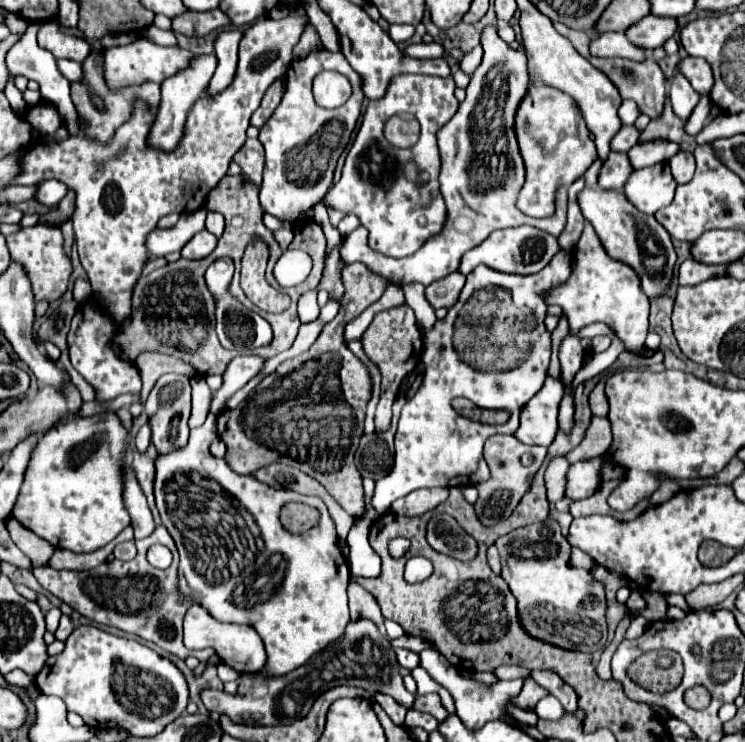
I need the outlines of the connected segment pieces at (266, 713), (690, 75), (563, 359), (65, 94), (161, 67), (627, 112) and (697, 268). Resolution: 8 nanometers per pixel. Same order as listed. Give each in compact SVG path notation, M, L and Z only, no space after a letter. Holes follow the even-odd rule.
M368 620L350 622L342 640L336 640L336 644L330 644L326 652L320 652L314 656L314 660L308 660L302 668L296 668L294 672L280 676L280 680L254 680L254 678L240 678L240 686L236 694L228 694L224 690L204 690L202 702L208 708L208 712L218 712L220 716L226 714L236 724L248 724L248 726L276 726L276 724L292 724L296 720L302 720L318 694L326 692L326 688L334 686L360 686L374 692L386 692L394 696L400 704L412 706L412 694L404 688L402 676L398 674L398 662L394 660L394 648L390 646L388 636L384 636L374 624ZM294 694L300 698L296 700Z
M694 56L682 58L678 62L678 66L676 66L676 72L686 76L688 82L694 86L694 90L700 92L700 94L708 94L712 84L714 84L710 64L706 60L702 60L702 58L694 58Z
M566 336L560 344L560 364L562 364L562 380L566 384L570 384L570 380L574 378L576 370L582 366L582 358L584 358L584 350L580 346L580 340L576 336Z
M31 22L29 25L26 34L20 38L20 42L16 42L16 44L8 50L8 54L6 54L6 68L8 68L10 78L8 78L8 82L6 82L6 86L4 86L4 94L6 94L6 98L10 100L12 108L22 108L22 104L24 104L22 92L14 86L14 78L16 78L16 76L26 76L28 80L36 80L36 82L40 84L40 94L42 94L42 98L54 100L54 104L56 104L56 108L58 108L58 112L60 112L60 118L62 118L62 122L64 122L69 134L75 137L79 136L78 114L74 112L74 104L72 104L72 100L70 100L70 82L58 72L54 56L52 56L50 52L46 52L44 48L38 46L37 32L41 24Z
M138 38L136 42L104 50L104 78L106 78L108 86L112 86L112 88L120 88L126 84L140 84L144 80L161 83L164 78L168 78L174 72L178 72L180 68L184 68L188 64L188 58L190 58L188 50L182 50L178 46L166 48L166 46L154 44L146 38Z
M624 100L620 110L618 110L618 116L620 116L622 126L632 126L634 120L640 116L640 112L638 112L638 106L632 100Z
M688 258L678 268L678 284L680 286L694 286L694 284L700 284L700 282L704 282L708 278L726 276L726 268L728 268L728 264L708 266L708 264L696 262L694 258Z

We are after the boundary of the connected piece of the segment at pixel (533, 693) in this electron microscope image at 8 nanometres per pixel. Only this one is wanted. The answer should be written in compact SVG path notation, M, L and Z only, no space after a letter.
M528 676L526 682L524 682L522 692L520 692L518 696L514 696L512 702L514 702L518 708L522 708L522 710L534 710L536 702L538 702L542 696L546 696L546 694L548 694L548 692L546 692L542 686L538 686L538 684Z

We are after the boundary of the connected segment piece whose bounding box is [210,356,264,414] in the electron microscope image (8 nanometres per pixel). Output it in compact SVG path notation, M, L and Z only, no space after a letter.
M236 356L222 374L222 386L212 394L210 412L220 414L226 410L228 398L238 392L248 380L252 380L262 370L264 360L258 356Z

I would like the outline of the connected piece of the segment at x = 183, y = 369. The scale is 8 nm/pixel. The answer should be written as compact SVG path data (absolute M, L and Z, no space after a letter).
M152 352L140 354L138 360L136 360L136 368L138 368L138 372L140 372L140 376L142 376L142 384L144 384L141 390L142 405L144 405L147 400L150 388L154 386L154 382L156 382L162 374L166 374L166 372L188 374L188 366L186 366L186 364L178 362L178 360L172 358L172 356L162 356L162 354L152 354Z

